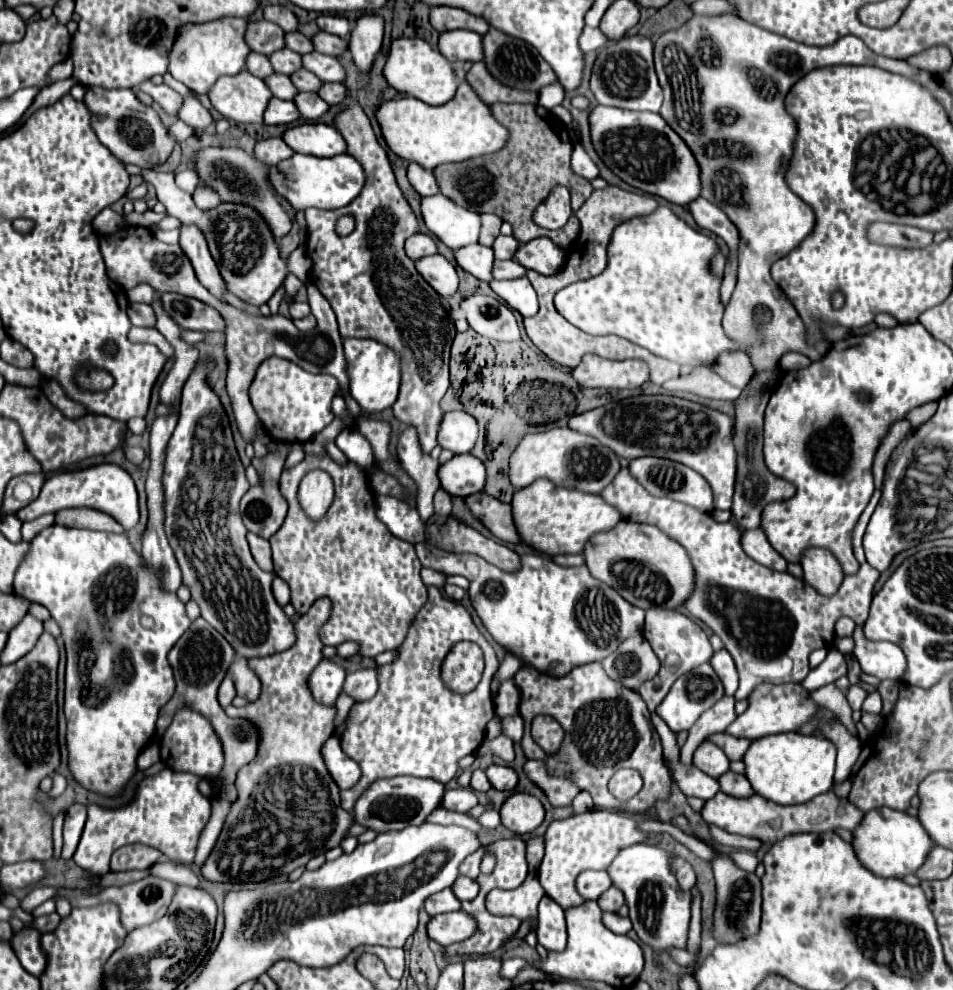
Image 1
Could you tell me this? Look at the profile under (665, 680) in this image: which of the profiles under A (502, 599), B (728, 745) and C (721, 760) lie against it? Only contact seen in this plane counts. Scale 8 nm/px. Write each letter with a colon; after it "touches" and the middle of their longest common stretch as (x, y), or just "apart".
A: touches (644, 620)
B: apart
C: apart

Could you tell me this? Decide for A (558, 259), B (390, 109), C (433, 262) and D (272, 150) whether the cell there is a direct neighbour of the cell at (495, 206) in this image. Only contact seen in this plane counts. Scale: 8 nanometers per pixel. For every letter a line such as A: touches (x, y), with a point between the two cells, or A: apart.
A: touches (548, 237)
B: touches (486, 154)
C: apart
D: apart

